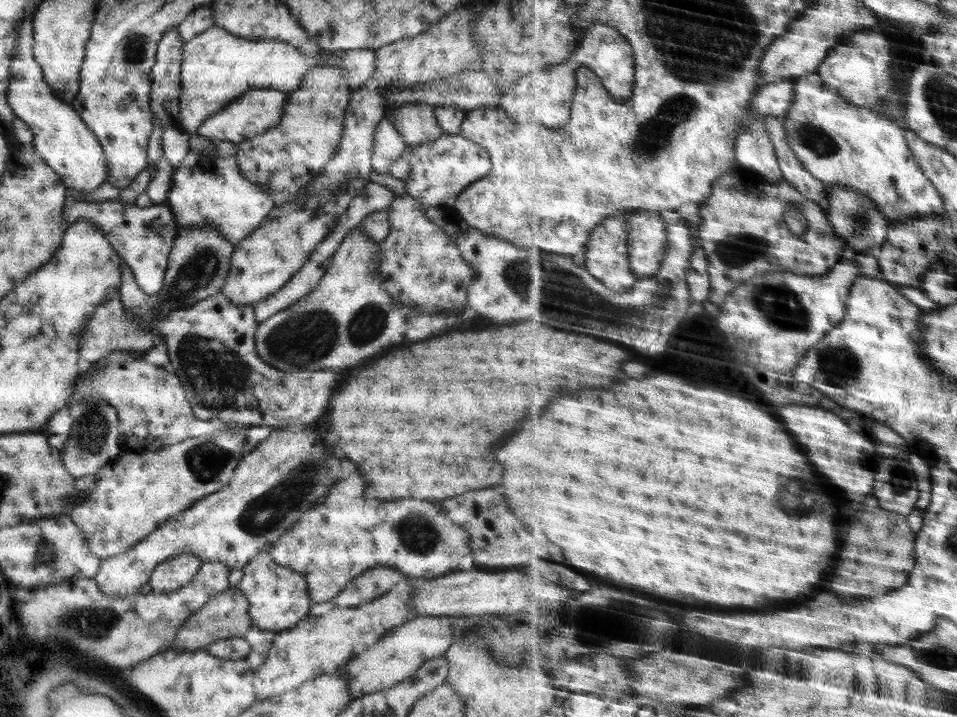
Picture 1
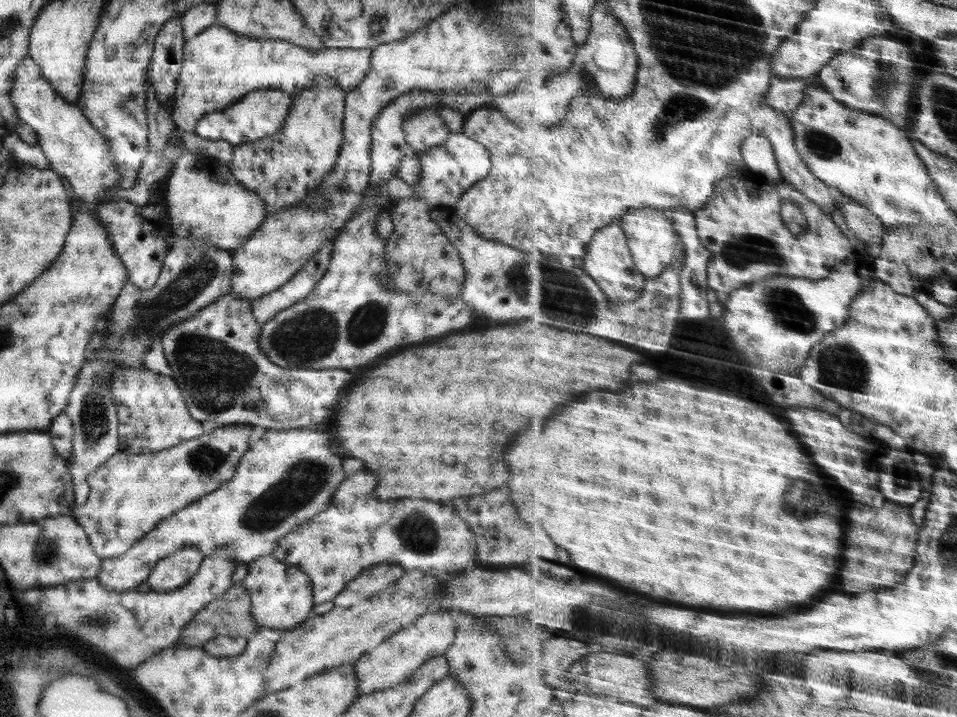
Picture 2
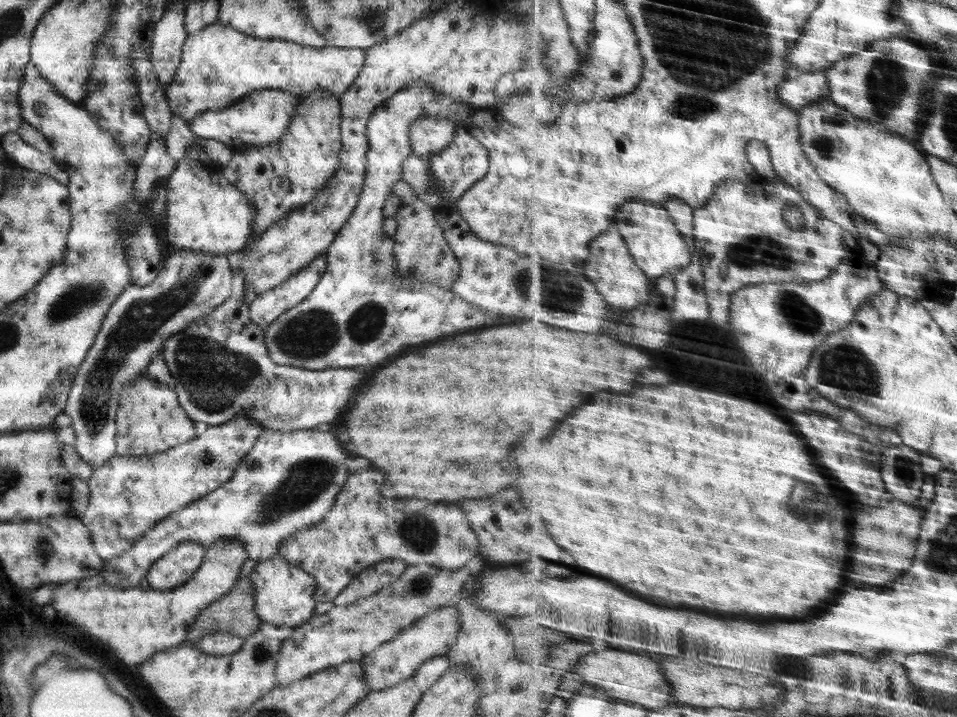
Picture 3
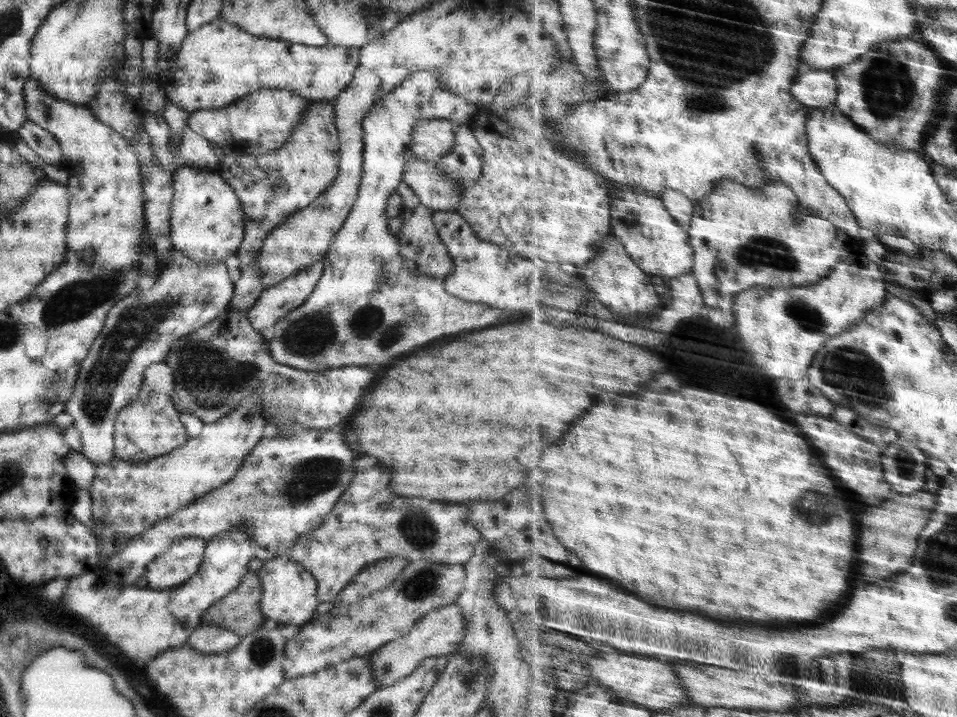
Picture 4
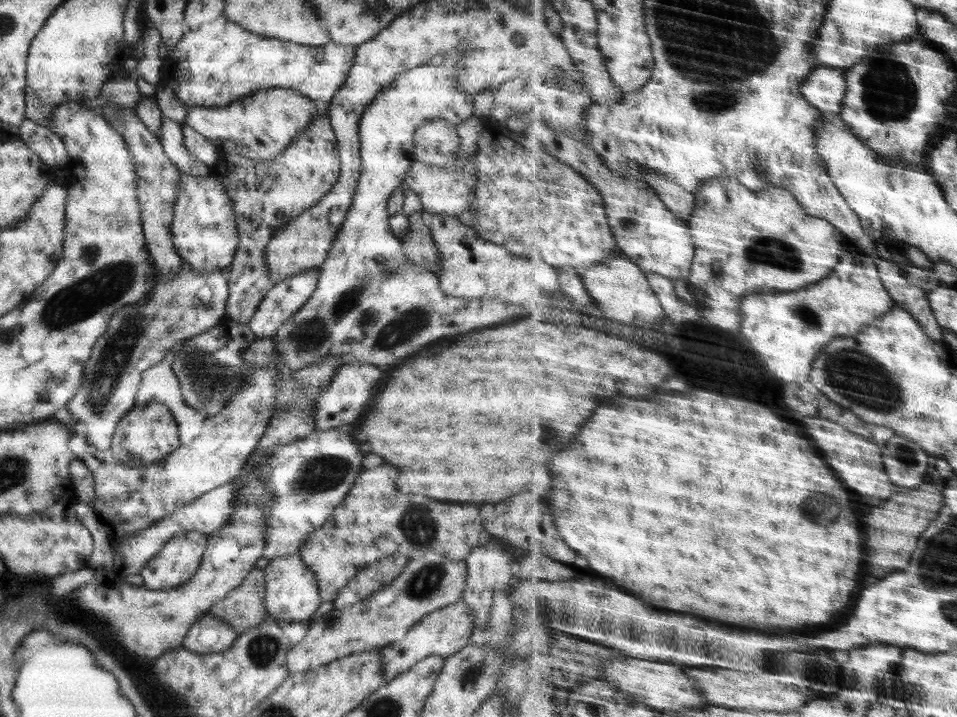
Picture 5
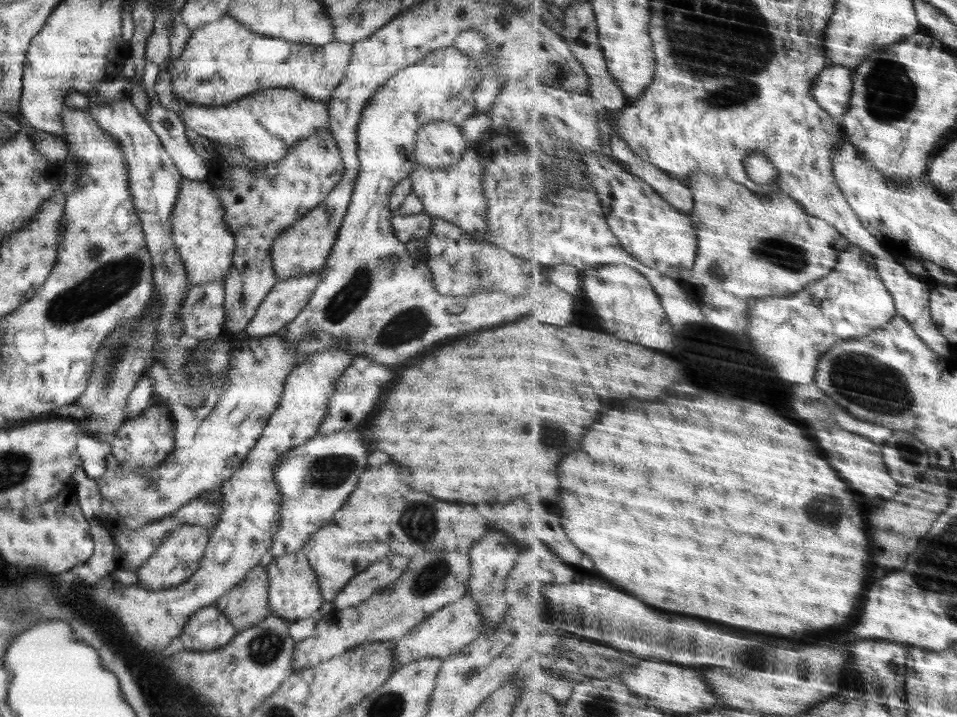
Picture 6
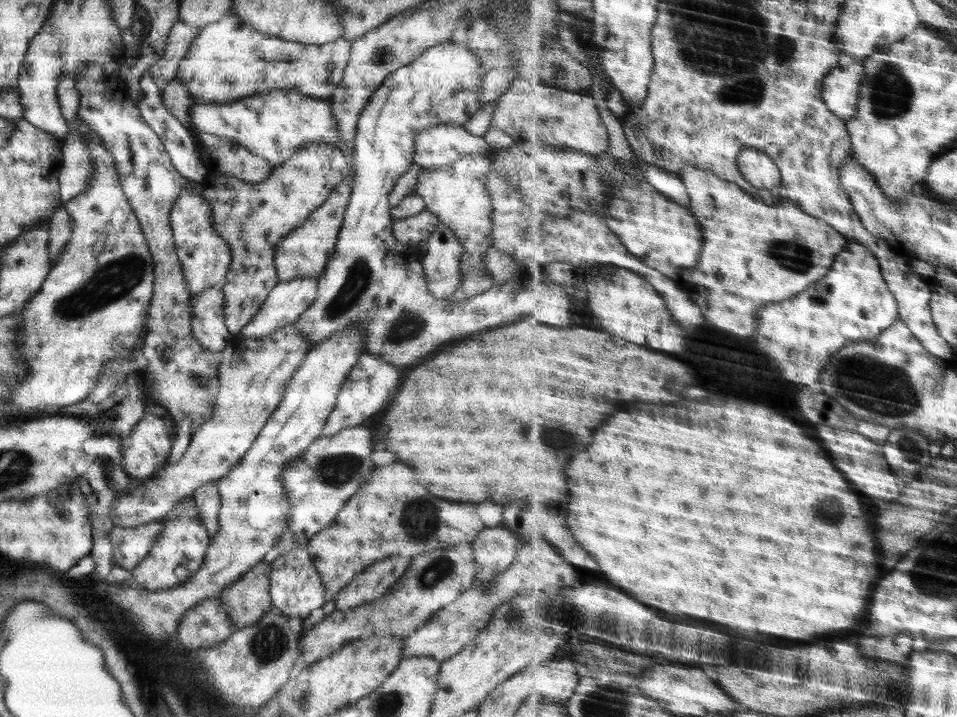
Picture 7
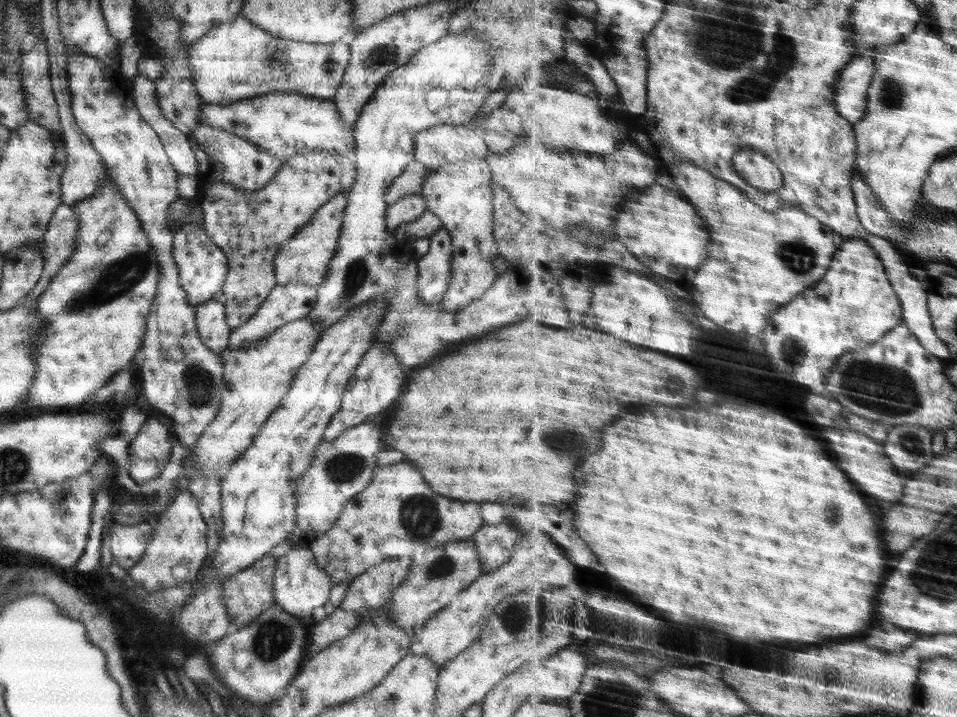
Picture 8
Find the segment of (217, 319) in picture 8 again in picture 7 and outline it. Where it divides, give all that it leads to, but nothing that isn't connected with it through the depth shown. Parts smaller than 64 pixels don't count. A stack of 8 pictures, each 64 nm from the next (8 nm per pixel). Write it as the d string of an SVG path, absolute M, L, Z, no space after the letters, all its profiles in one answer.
M209 288L188 300L191 334L207 351L221 352L233 337L224 323L223 299L222 290Z

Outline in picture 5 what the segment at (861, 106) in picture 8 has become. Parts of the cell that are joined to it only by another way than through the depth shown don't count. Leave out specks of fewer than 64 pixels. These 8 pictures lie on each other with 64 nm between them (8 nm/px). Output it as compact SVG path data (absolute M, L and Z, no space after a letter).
M819 66L801 87L801 92L824 116L834 118L841 114L847 92L844 69Z

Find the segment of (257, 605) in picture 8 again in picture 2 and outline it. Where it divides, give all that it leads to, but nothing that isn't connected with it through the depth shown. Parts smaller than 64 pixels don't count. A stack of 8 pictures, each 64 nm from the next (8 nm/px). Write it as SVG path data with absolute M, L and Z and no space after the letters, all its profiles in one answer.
M241 582L232 584L221 596L214 598L207 606L200 608L194 617L182 628L177 644L186 647L200 647L213 636L232 636L245 639L257 626L250 613L250 598Z

